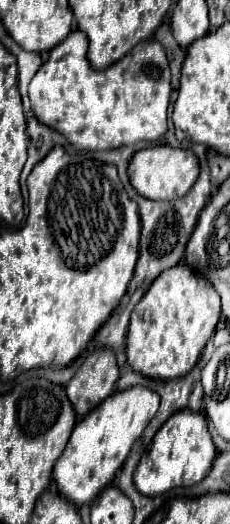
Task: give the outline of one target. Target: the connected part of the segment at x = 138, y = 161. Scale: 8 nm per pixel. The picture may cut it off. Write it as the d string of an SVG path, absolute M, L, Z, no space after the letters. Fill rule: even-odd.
M159 145L137 151L129 163L127 175L133 189L139 195L153 201L173 201L183 197L193 187L199 175L199 163L191 149L175 149L169 145Z

